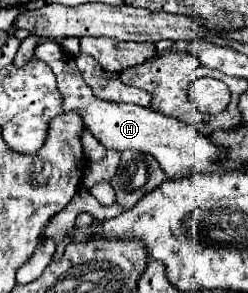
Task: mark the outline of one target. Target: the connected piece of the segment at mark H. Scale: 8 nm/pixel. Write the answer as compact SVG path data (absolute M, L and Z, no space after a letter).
M40 42L36 46L36 58L42 60L52 68L56 74L56 86L62 94L62 110L70 112L76 110L82 118L84 128L100 142L106 150L138 150L144 154L152 154L160 168L166 172L168 178L186 178L186 172L216 172L218 170L218 148L210 144L206 136L200 136L194 132L192 126L178 122L176 118L162 116L158 112L152 112L150 108L132 106L132 104L116 104L100 100L92 94L92 88L82 80L80 70L74 64L72 54L64 54L56 42Z

